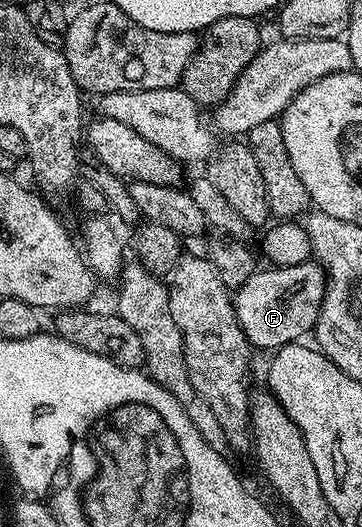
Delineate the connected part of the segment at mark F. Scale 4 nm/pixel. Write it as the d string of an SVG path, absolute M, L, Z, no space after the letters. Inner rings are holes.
M308 259L293 267L260 268L239 289L234 290L233 304L237 323L248 342L256 350L274 351L282 345L294 345L312 332L323 296L327 290L326 276L314 260Z

